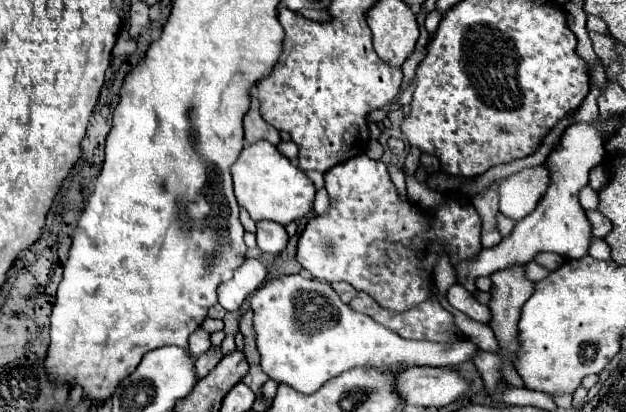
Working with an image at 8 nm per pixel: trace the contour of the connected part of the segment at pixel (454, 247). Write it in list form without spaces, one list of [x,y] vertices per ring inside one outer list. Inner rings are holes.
[[[358,154],[324,174],[326,190],[330,194],[330,208],[322,216],[314,216],[300,240],[298,240],[298,262],[320,280],[326,282],[348,282],[356,290],[364,290],[374,300],[390,310],[406,310],[414,304],[424,302],[432,296],[432,268],[438,260],[438,252],[442,248],[448,250],[450,262],[460,262],[466,258],[474,258],[480,250],[480,216],[466,198],[452,198],[440,208],[430,208],[432,214],[422,214],[408,200],[400,200],[398,192],[390,180],[388,168],[382,160],[370,160],[366,154]]]

